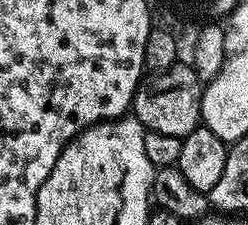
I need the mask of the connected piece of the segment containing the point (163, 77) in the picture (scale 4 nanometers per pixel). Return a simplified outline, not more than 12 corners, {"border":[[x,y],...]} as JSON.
{"border":[[176,63],[140,81],[144,129],[188,137],[200,128],[204,82]]}

